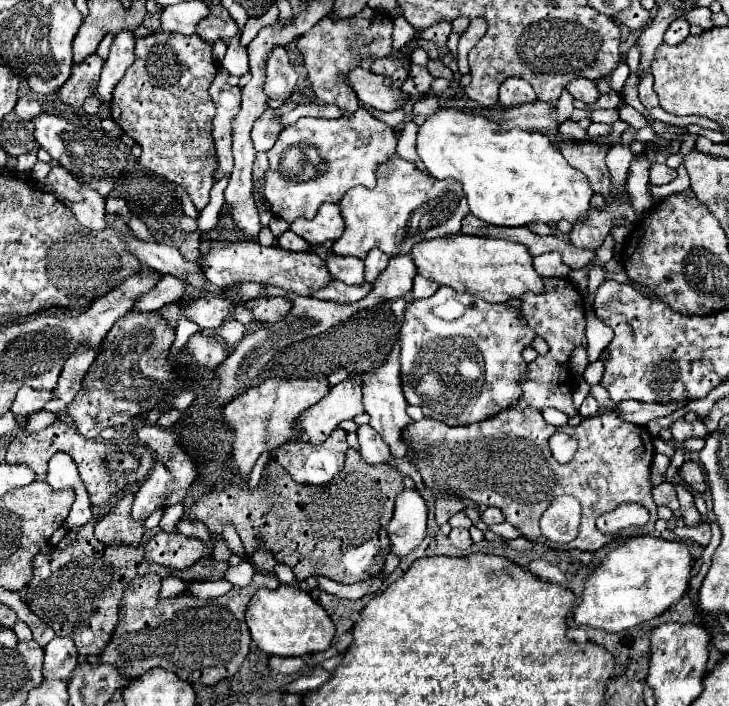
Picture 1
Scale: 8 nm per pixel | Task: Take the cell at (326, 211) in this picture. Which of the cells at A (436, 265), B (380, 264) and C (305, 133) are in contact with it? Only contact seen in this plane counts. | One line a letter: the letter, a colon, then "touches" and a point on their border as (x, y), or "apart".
A: apart
B: apart
C: touches (315, 213)

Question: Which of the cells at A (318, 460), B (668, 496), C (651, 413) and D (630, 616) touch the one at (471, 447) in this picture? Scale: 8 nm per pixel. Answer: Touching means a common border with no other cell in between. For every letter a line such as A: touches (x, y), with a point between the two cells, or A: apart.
A: apart
B: touches (652, 496)
C: touches (627, 420)
D: touches (646, 534)

